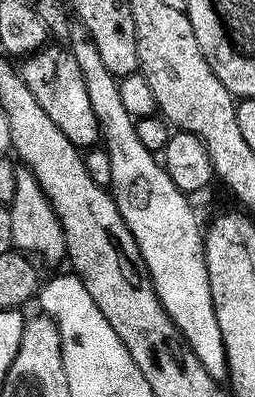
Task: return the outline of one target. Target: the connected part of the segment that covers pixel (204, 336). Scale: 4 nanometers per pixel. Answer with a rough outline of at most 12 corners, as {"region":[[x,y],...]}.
{"region":[[80,25],[109,187],[177,332],[226,378],[190,196],[149,152],[118,76]]}

